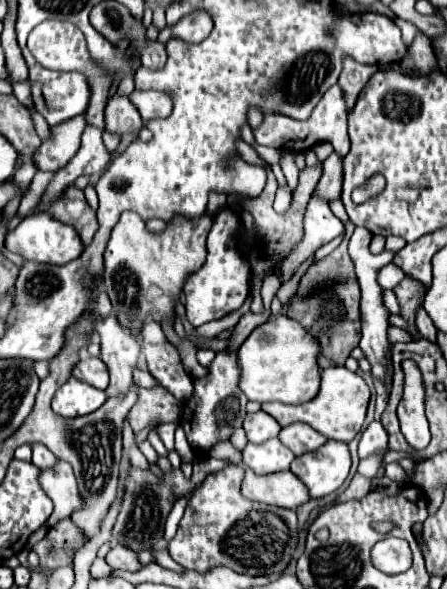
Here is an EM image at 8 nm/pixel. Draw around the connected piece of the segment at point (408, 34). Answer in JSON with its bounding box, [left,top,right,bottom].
[395,18,417,46]

